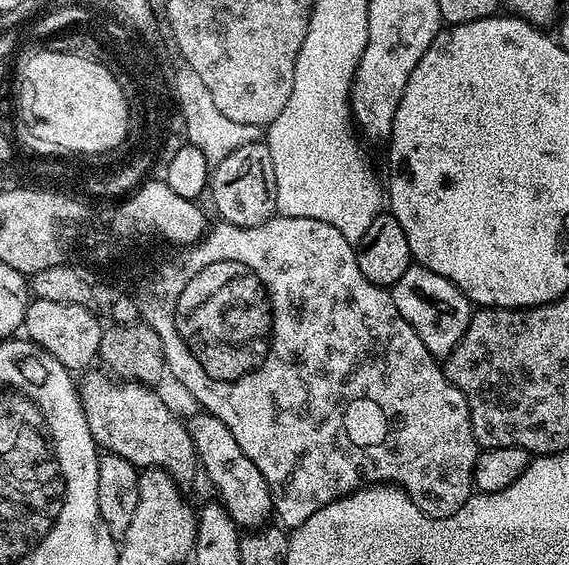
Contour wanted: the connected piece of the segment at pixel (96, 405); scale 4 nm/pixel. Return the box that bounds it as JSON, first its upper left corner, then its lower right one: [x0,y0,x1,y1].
[79,370,199,486]

